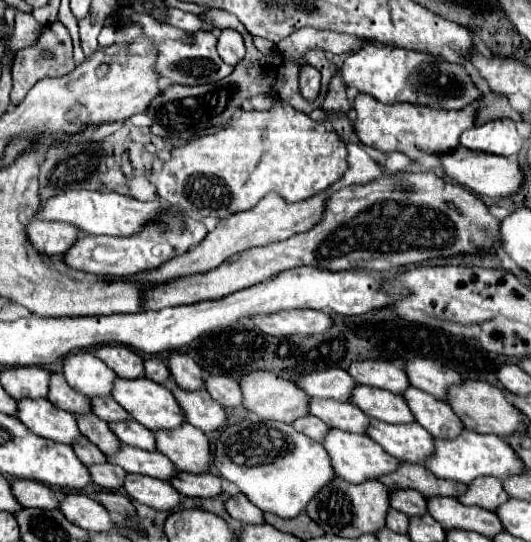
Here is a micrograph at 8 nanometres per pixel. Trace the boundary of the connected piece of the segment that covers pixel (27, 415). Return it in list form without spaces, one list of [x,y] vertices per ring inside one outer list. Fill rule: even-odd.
[[[19,399],[17,419],[33,433],[71,445],[81,433],[71,413],[55,407],[47,399]]]

